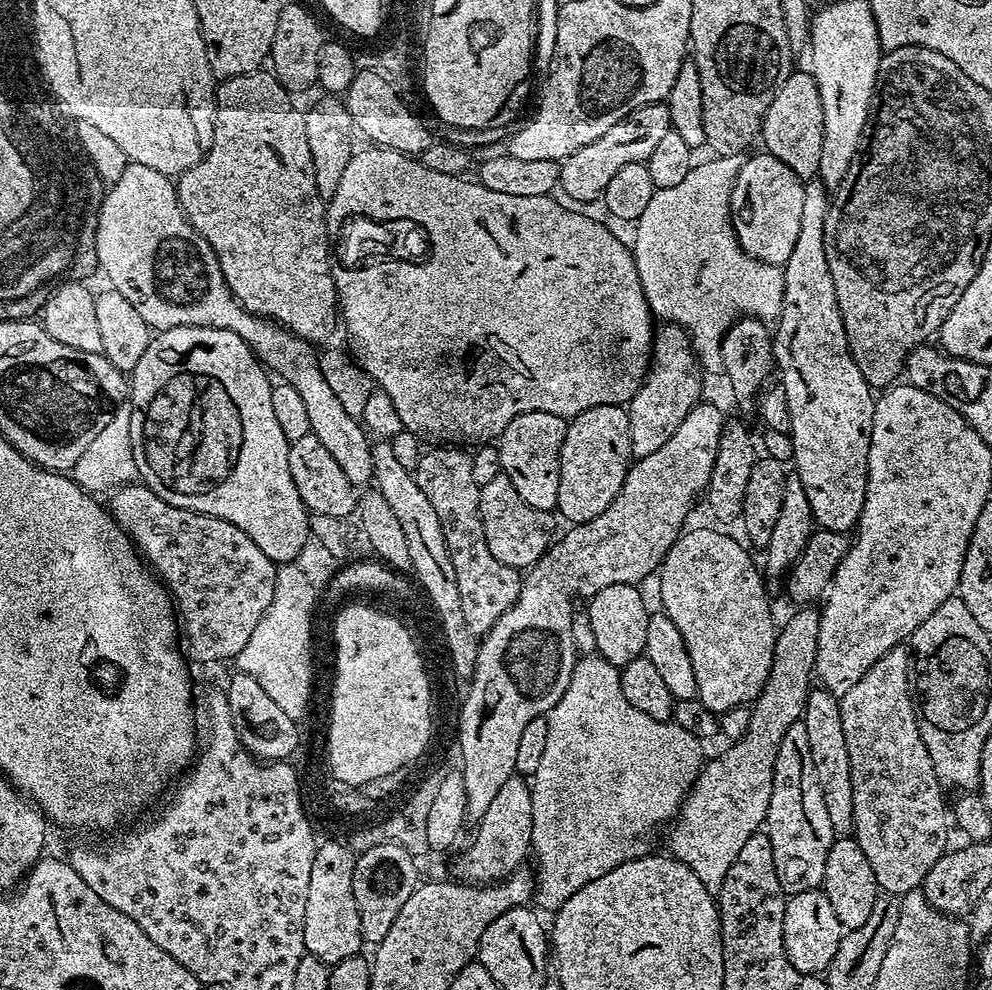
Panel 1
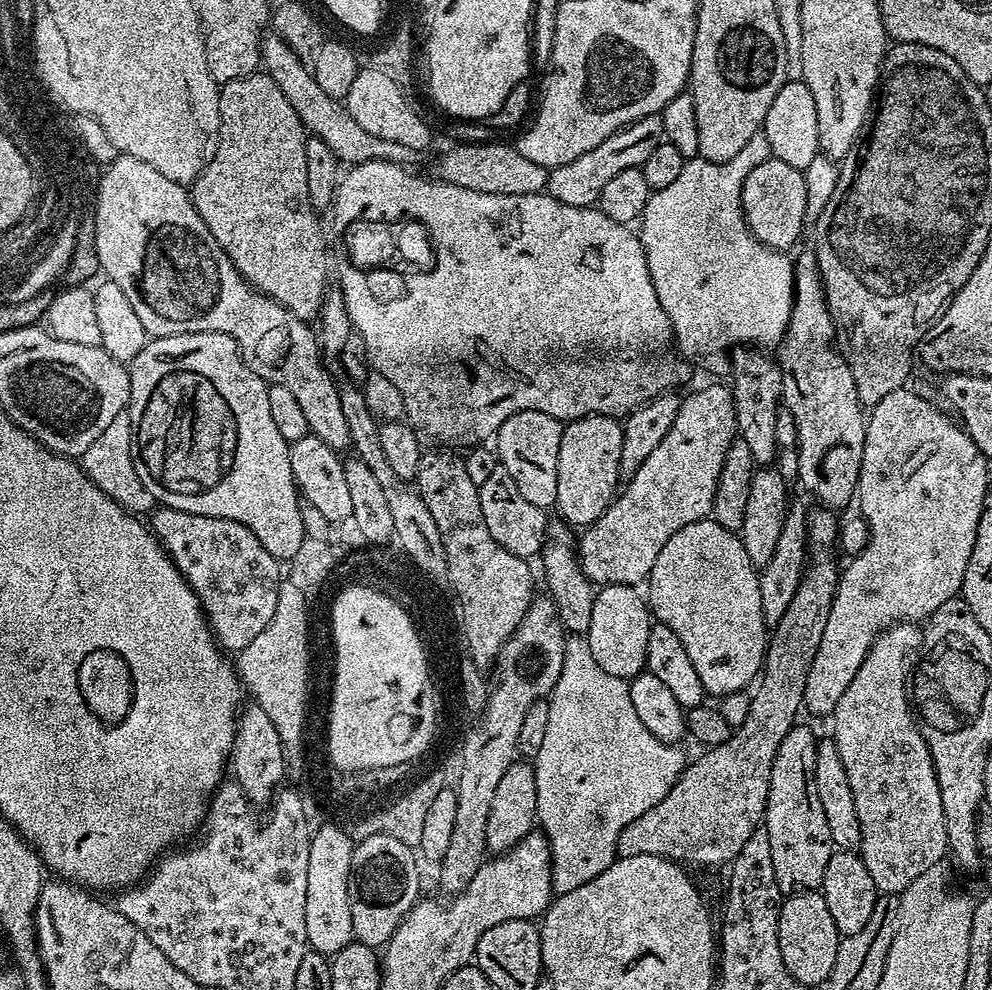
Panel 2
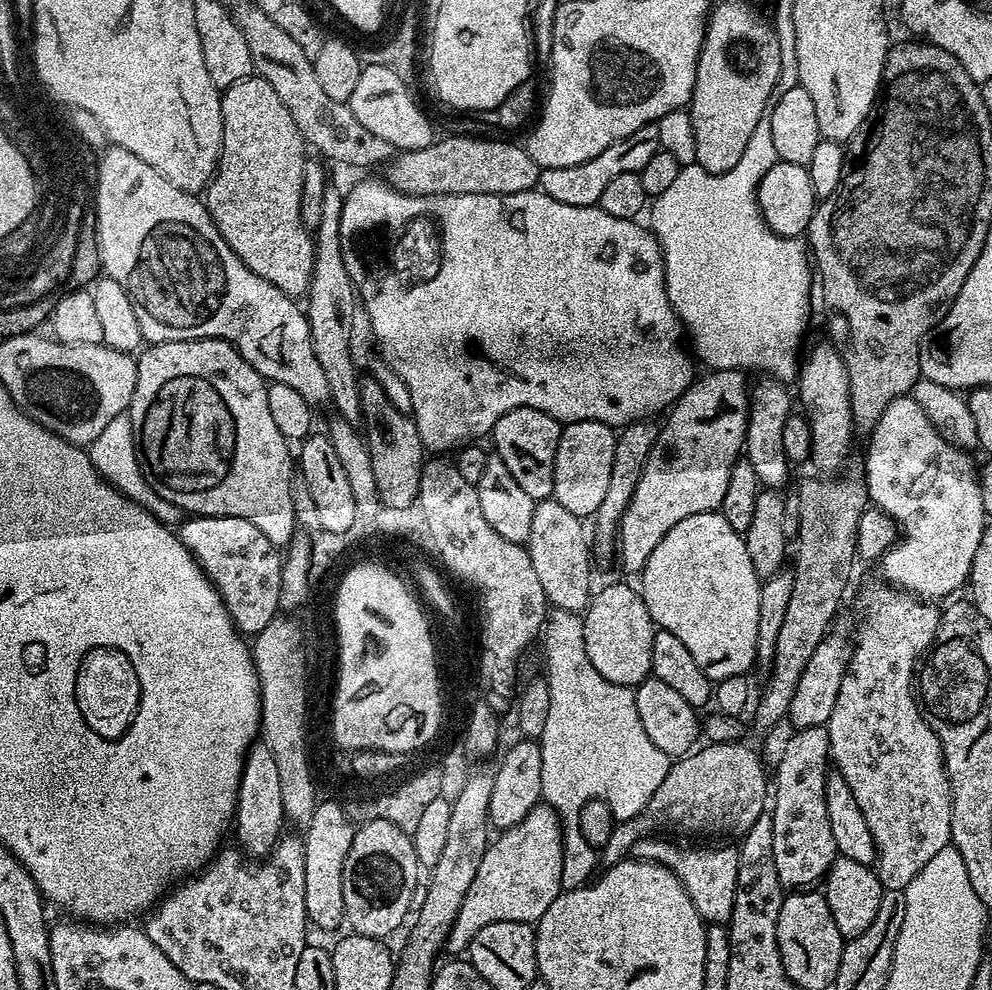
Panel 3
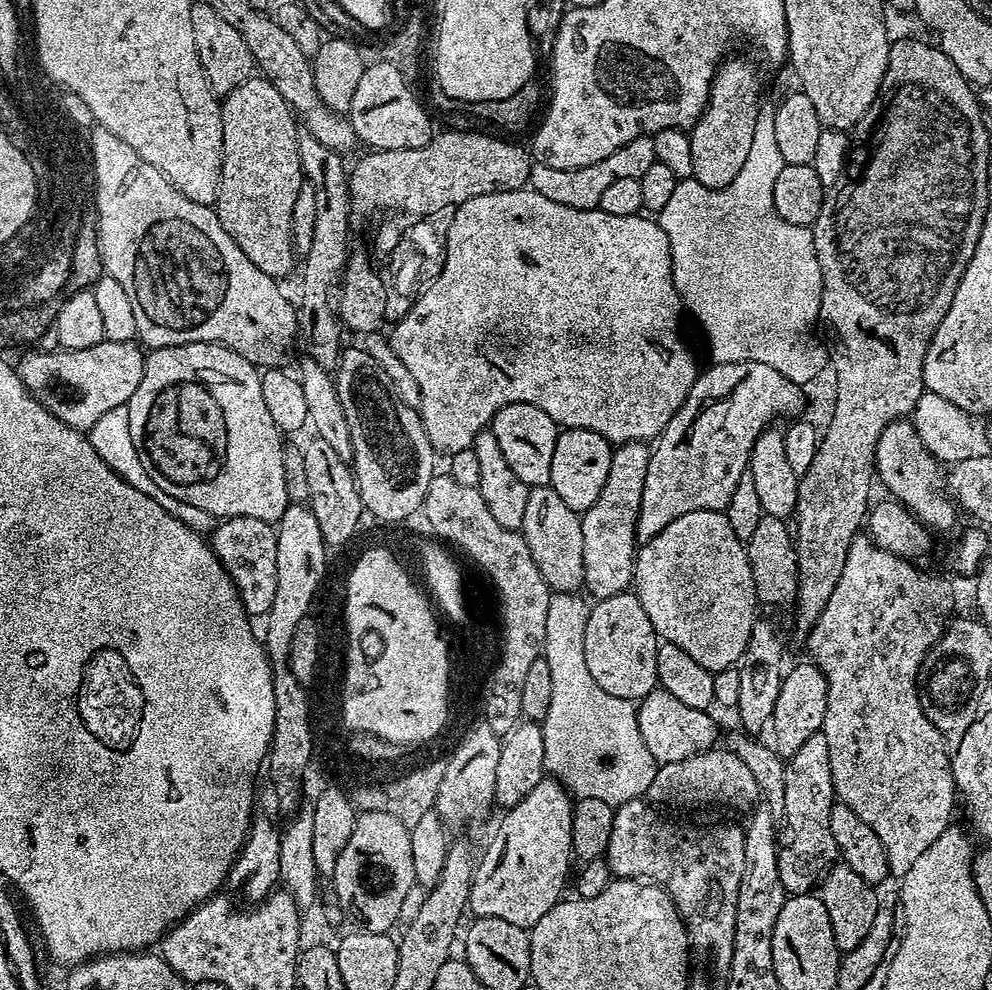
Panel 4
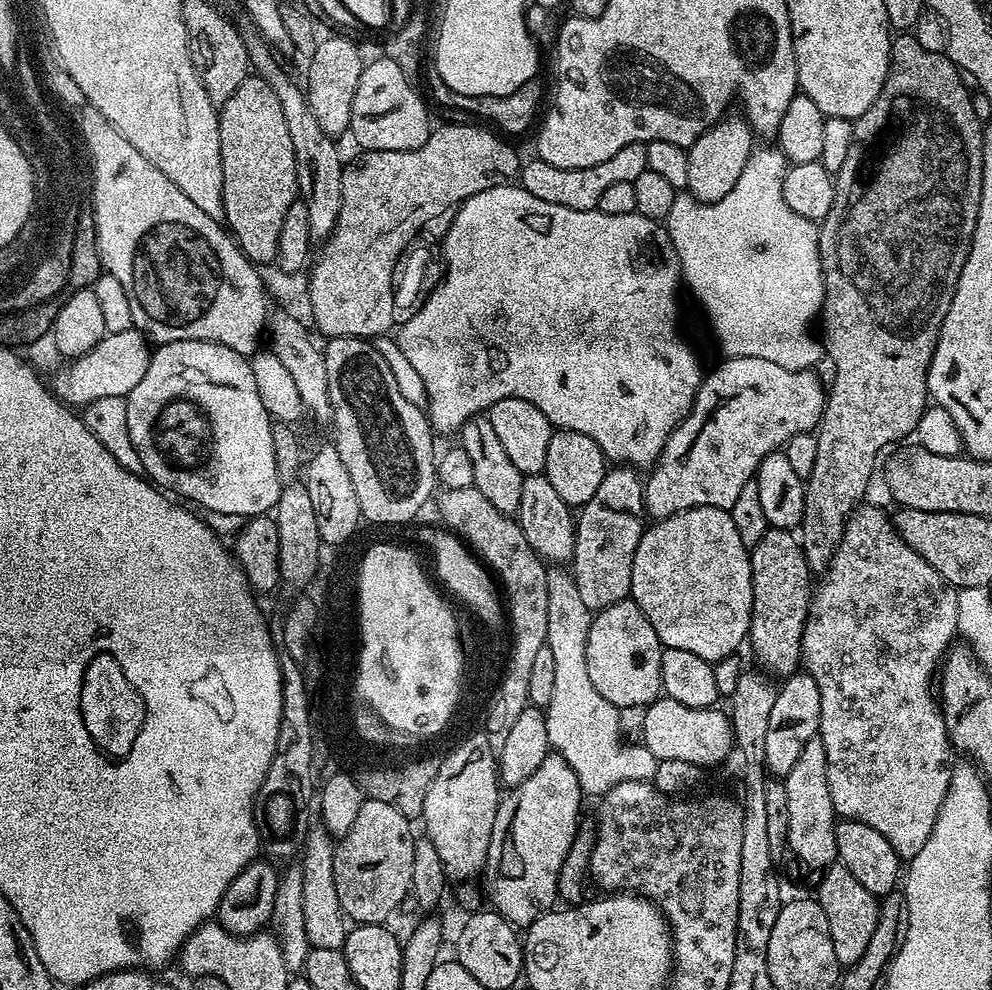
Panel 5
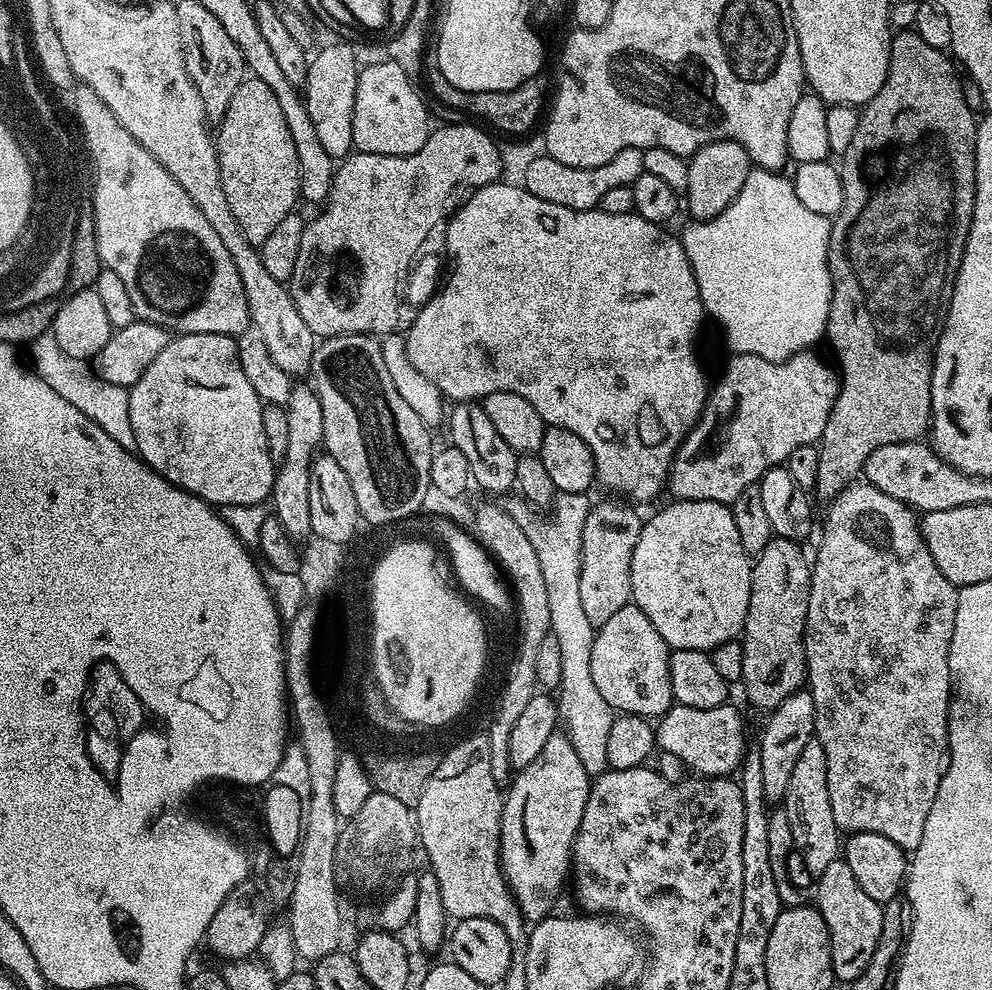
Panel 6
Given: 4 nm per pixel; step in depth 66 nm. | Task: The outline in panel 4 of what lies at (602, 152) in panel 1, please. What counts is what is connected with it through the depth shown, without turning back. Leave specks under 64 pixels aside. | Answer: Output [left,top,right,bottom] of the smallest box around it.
[527,136,656,210]

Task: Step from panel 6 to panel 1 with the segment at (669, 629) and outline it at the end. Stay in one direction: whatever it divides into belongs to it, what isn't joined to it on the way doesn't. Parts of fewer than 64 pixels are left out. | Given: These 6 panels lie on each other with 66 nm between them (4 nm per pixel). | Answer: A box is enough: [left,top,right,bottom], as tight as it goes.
[658,527,778,713]

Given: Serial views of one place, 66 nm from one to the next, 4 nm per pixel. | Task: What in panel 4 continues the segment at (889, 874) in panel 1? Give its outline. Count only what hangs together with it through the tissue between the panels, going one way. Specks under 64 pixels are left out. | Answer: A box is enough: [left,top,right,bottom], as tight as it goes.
[806,534,958,878]

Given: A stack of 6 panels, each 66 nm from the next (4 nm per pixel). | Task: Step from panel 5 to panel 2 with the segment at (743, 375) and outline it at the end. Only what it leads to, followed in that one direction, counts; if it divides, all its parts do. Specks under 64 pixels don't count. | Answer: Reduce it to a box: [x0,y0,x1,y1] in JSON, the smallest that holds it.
[579,384,737,585]

